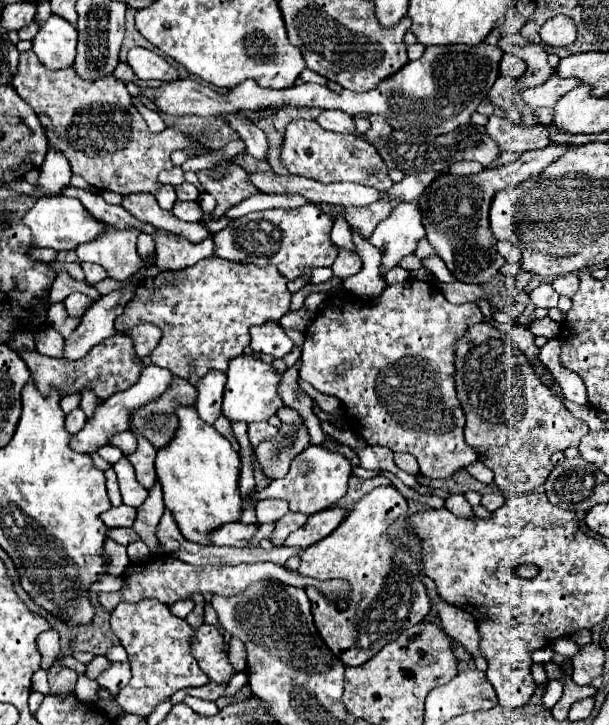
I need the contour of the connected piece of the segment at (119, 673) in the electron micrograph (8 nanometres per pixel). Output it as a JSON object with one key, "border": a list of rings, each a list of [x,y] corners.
{"border":[[[111,662],[111,666],[99,674],[97,684],[105,688],[113,698],[117,692],[131,680],[131,666],[129,662]]]}

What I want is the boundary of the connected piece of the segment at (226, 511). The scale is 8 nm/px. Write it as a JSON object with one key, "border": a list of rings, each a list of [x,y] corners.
{"border":[[[193,406],[177,408],[179,428],[167,448],[157,452],[155,470],[163,486],[165,508],[173,514],[181,534],[195,544],[207,546],[209,534],[223,524],[237,522],[241,518],[241,494],[239,494],[239,454],[231,448],[213,426],[203,422]]]}

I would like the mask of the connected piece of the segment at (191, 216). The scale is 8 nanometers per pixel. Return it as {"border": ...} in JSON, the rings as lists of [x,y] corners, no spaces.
{"border":[[[175,202],[175,206],[171,208],[171,214],[179,220],[185,222],[201,222],[203,220],[203,210],[197,202]]]}

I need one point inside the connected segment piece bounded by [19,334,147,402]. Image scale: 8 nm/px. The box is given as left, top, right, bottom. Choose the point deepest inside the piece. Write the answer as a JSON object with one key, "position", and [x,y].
{"position":[111,366]}

